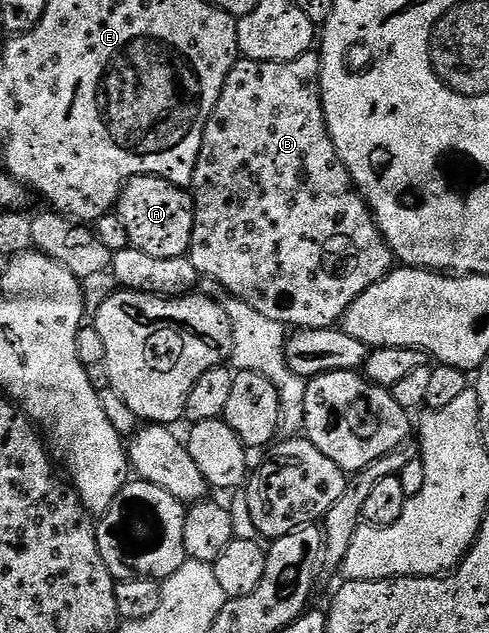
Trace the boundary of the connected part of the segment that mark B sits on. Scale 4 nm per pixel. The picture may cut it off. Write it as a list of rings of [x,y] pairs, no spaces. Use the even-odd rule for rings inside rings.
[[[311,50],[300,58],[288,62],[268,62],[261,64],[255,60],[239,58],[234,61],[232,70],[226,75],[220,98],[214,107],[214,113],[208,118],[200,154],[194,171],[192,185],[194,198],[194,229],[190,243],[189,258],[196,266],[199,277],[215,280],[221,288],[227,288],[236,298],[248,302],[252,310],[260,310],[264,318],[280,322],[294,330],[303,328],[332,328],[346,315],[346,311],[376,282],[380,282],[392,271],[396,257],[386,244],[386,239],[374,221],[365,200],[357,191],[352,190],[350,172],[342,165],[338,151],[334,148],[328,134],[326,119],[322,113],[322,57]]]

